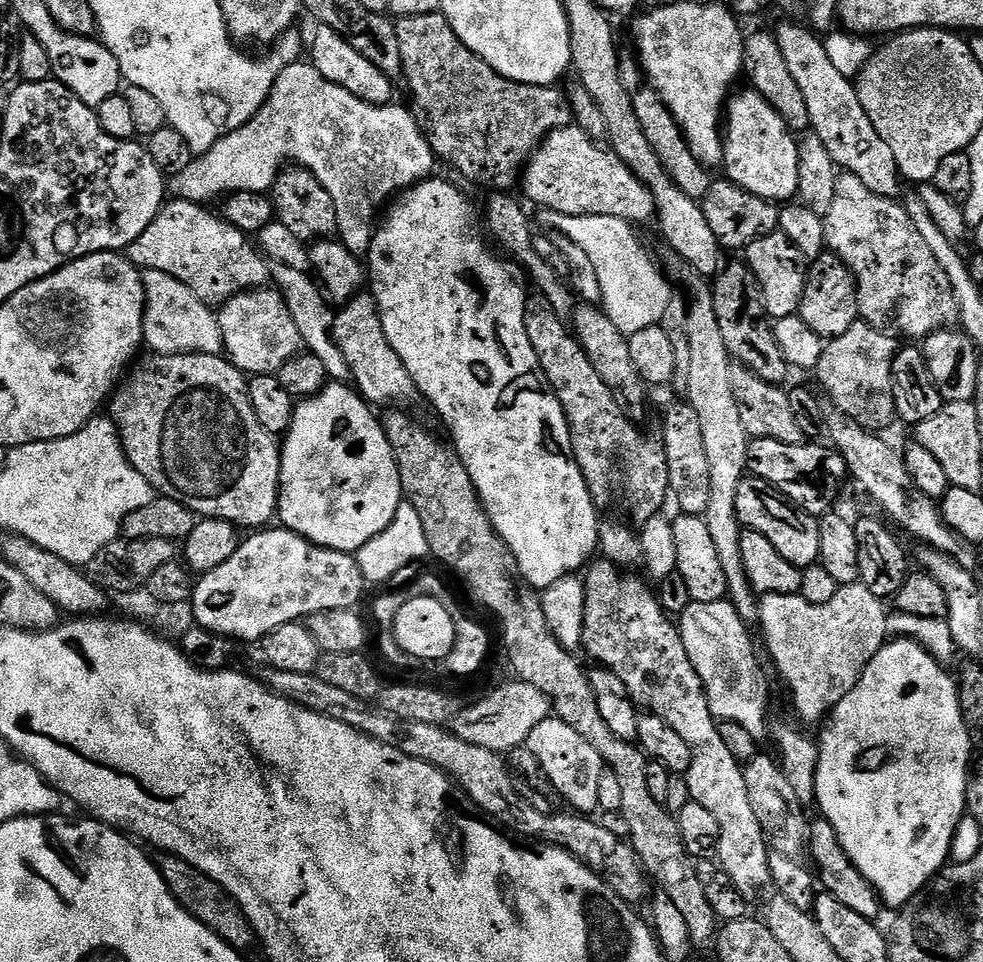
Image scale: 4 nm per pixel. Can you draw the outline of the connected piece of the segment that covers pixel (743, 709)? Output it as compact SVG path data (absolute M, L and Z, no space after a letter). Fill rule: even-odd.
M727 599L718 602L698 602L686 606L678 618L680 637L690 654L690 662L698 674L717 721L738 722L752 737L760 738L770 728L768 724L768 692L764 689L764 672L756 661L749 625L742 622L738 610Z

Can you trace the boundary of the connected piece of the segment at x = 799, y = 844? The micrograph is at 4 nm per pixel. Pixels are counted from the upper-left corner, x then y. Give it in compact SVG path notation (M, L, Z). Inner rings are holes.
M756 756L749 764L743 765L746 791L750 793L750 806L758 818L758 826L762 826L769 849L787 856L796 856L799 848L803 849L808 839L810 824L807 819L804 821L806 808L801 804L798 794L794 794L794 789L779 763L769 756Z

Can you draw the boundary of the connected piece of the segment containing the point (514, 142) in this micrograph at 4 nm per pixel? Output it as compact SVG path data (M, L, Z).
M437 10L430 14L414 14L413 16L401 16L395 21L396 33L398 34L398 50L401 51L402 66L404 74L403 83L408 83L408 92L412 95L411 111L414 113L419 125L424 129L424 135L428 138L428 144L432 147L432 153L436 155L437 161L449 164L456 172L461 172L465 181L471 181L476 186L485 184L488 190L508 192L511 184L517 183L518 177L523 173L527 163L532 159L532 153L544 143L544 140L554 130L569 127L573 123L572 108L568 104L568 97L563 91L559 92L556 86L534 86L514 82L502 74L498 74L478 54L474 54L465 44L460 41L458 34L454 34L454 26L444 17L443 12Z

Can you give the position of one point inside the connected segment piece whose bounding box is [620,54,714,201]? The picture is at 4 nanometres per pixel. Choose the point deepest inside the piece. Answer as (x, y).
(662, 131)

